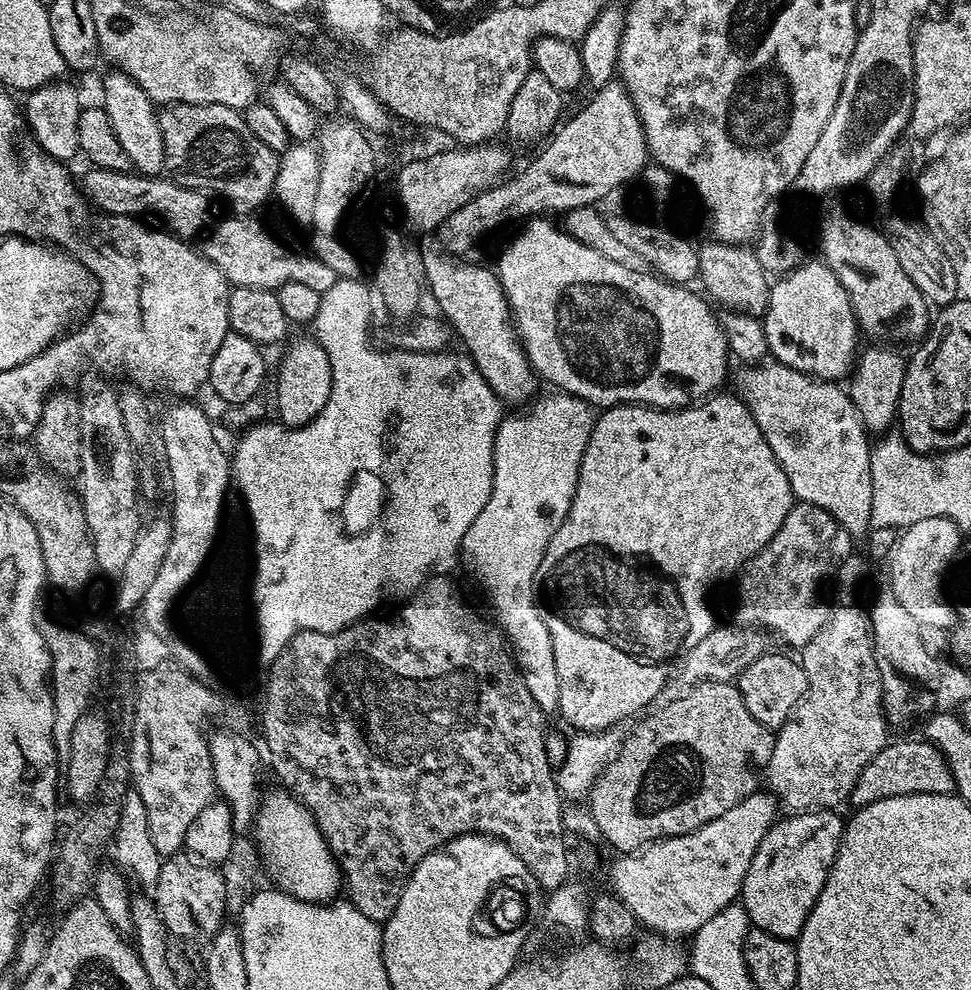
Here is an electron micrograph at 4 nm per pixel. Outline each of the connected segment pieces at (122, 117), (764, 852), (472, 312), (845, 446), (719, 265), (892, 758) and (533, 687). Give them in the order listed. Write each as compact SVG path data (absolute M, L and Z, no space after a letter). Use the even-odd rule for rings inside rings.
M119 70L108 71L112 72L104 76L102 107L106 110L106 115L110 117L110 126L114 126L114 134L118 134L118 142L122 150L126 150L132 168L145 176L159 177L165 171L165 167L162 126L157 105L153 104L146 90L142 90L142 86L134 82L134 78L130 78Z
M836 810L788 814L785 820L777 819L762 838L742 889L742 903L752 928L761 928L783 940L795 941L800 935L838 854L845 826L840 814Z
M440 250L437 256L428 256L422 260L422 272L426 277L426 288L432 291L436 304L440 307L439 315L450 325L453 333L468 349L470 357L476 369L482 374L482 378L490 386L490 390L508 406L520 406L529 399L528 392L537 391L537 377L532 370L532 364L528 361L528 355L524 353L524 347L516 337L516 329L512 322L512 311L508 308L508 299L502 290L500 280L491 267L483 268L480 264L455 264L453 257L447 251Z
M779 362L771 363L768 366L737 365L730 376L735 386L733 389L751 410L762 436L774 452L775 460L782 466L783 473L790 482L793 497L799 503L826 510L847 531L849 539L865 539L872 528L873 478L870 474L869 458L871 443L856 407L841 385L833 381L817 380Z
M717 240L699 247L699 283L702 282L711 301L718 301L721 307L761 317L768 308L771 283L768 273L758 262L755 251L745 245L726 244Z
M923 738L917 740L900 740L889 742L872 761L858 774L852 787L851 803L856 808L864 808L870 802L878 802L882 798L894 798L902 794L934 794L935 792L953 791L954 785L948 775L948 765L944 757L937 752L933 744Z
M559 390L549 391L549 396L537 395L531 402L525 403L519 410L501 419L496 428L494 448L492 450L492 489L486 506L474 518L470 530L462 538L459 559L468 567L468 572L480 583L492 612L496 615L495 627L504 633L504 639L510 645L511 655L519 671L530 698L538 702L545 714L552 714L560 707L558 702L558 674L554 666L554 650L550 646L550 634L542 626L542 618L536 609L536 600L532 590L536 587L538 566L546 554L550 538L558 530L574 498L574 490L580 473L582 454L590 442L594 423L593 409L576 396Z

